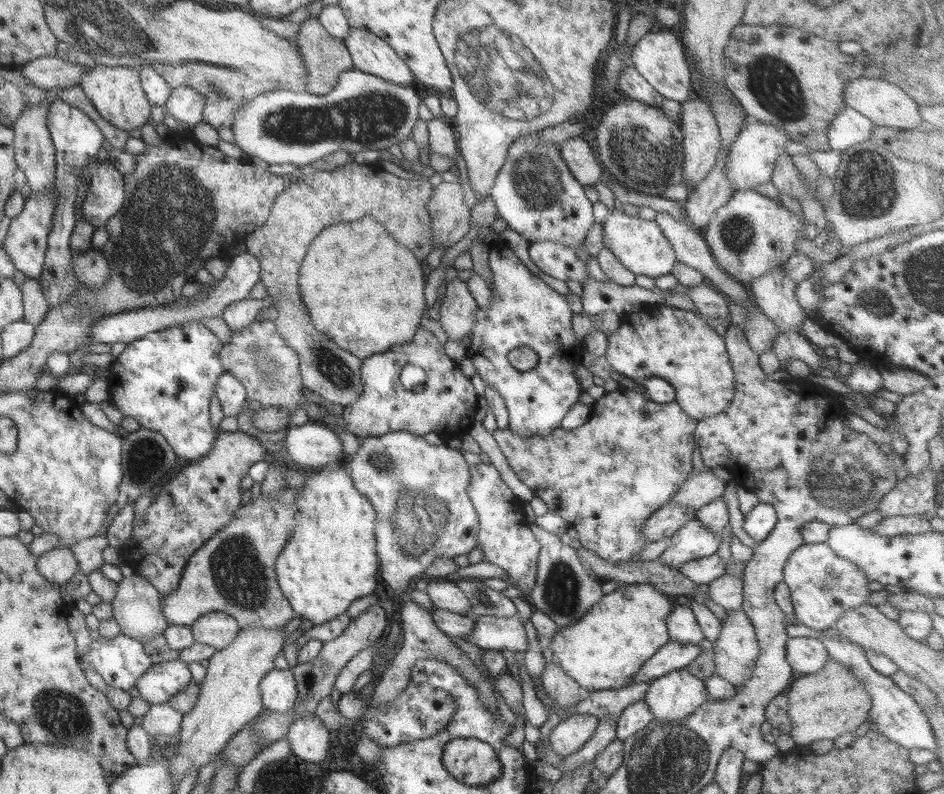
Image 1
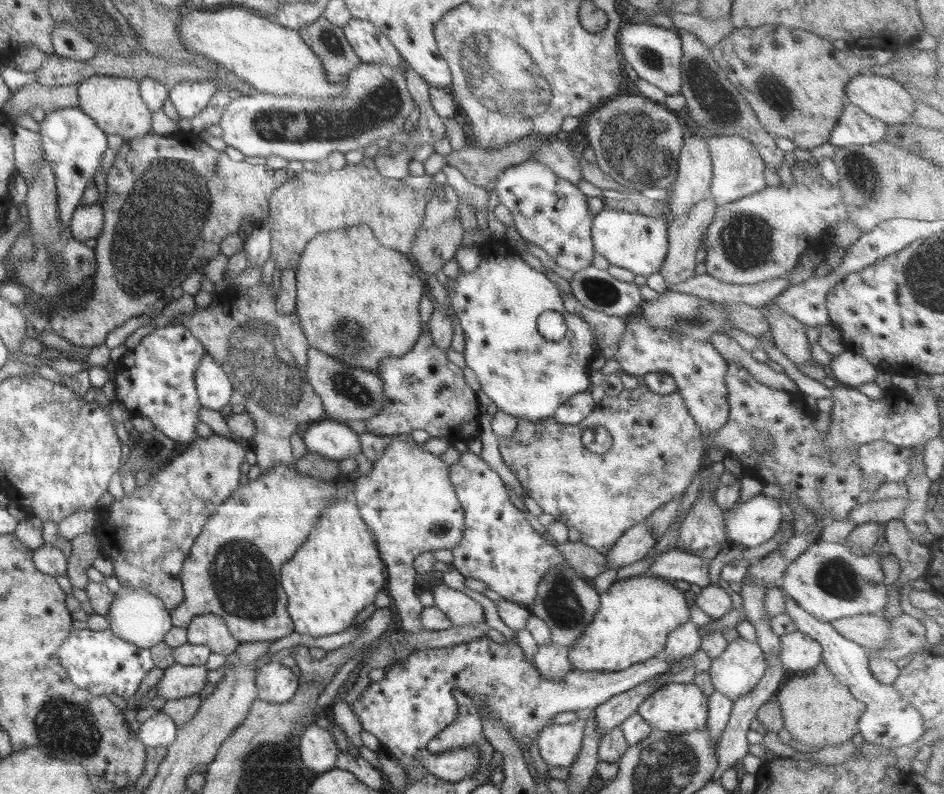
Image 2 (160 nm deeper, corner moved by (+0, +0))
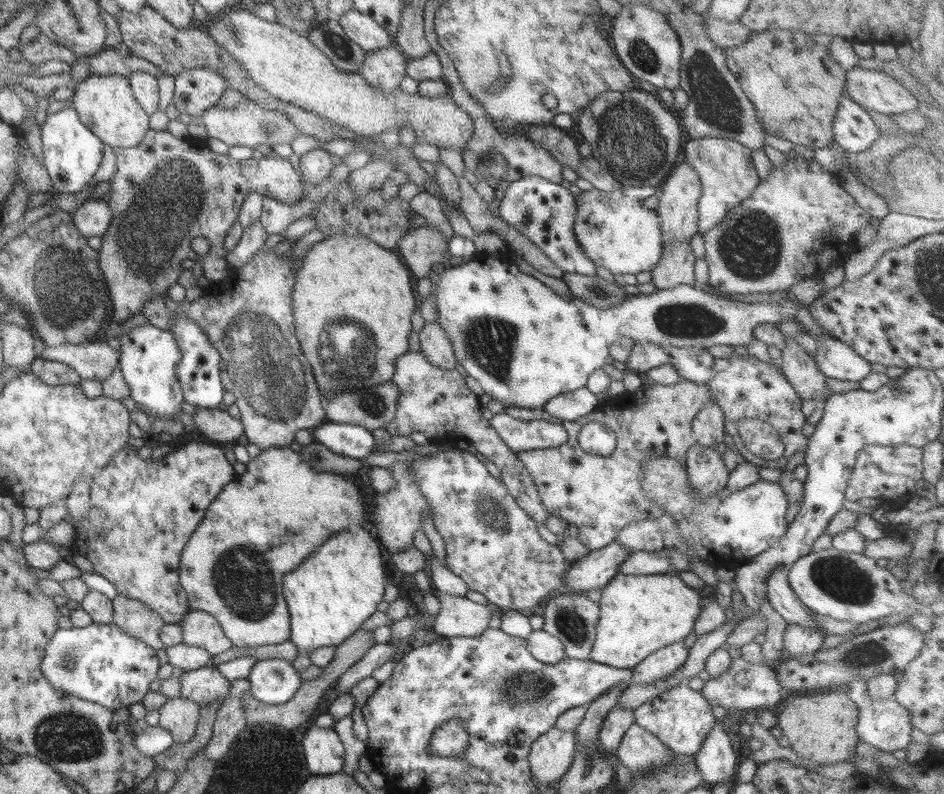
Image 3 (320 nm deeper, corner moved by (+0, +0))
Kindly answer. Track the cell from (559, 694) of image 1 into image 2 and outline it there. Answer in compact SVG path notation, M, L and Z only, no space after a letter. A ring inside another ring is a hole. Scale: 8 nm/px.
M540 644L534 652L534 664L547 679L561 679L573 668L568 649L556 644Z

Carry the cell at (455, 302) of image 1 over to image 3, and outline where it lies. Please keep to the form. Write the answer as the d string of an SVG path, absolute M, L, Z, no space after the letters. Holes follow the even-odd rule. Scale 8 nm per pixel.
M426 322L419 332L419 339L420 352L426 354L426 359L430 365L444 370L456 369L452 343L447 340L445 332L438 323Z

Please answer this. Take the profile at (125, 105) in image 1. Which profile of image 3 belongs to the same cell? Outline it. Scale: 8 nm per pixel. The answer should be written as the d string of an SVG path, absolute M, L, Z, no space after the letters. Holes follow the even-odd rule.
M90 74L84 81L75 85L72 105L81 120L101 137L105 144L114 149L138 146L145 138L146 130L150 128L148 113L137 103L129 77Z

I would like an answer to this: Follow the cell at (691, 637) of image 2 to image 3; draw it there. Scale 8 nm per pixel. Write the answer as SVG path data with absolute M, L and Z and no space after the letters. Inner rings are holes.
M684 641L658 649L633 668L633 677L630 677L628 685L649 684L677 674L684 666L688 653Z

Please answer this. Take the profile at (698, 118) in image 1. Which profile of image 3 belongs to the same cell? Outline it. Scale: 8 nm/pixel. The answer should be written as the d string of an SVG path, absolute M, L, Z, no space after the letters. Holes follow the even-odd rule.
M680 160L668 178L662 183L662 196L655 210L659 216L663 244L690 240L698 232L698 201L702 196L699 176L686 160Z

